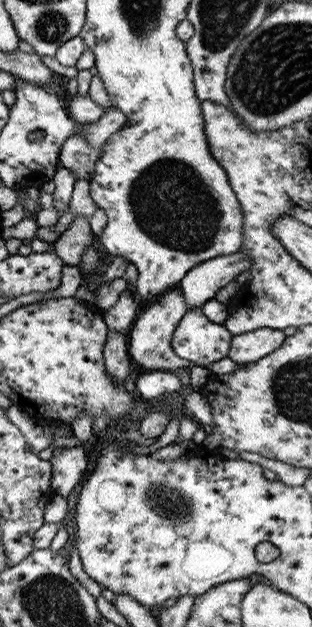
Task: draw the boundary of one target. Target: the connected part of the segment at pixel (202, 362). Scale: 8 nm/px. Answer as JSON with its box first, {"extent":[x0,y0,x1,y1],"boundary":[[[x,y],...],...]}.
{"extent":[171,307,231,367],"boundary":[[[200,307],[186,309],[183,317],[177,323],[172,333],[171,350],[175,356],[183,359],[189,365],[206,367],[213,361],[223,359],[228,355],[231,333],[221,324],[208,320]]]}

